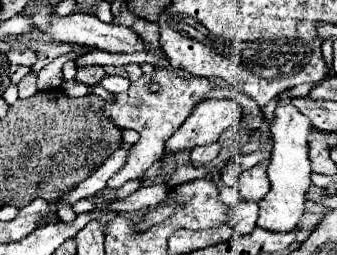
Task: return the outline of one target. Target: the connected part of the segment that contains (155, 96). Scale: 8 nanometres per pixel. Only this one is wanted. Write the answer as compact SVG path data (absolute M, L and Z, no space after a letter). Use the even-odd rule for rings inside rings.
M155 70L153 76L143 74L137 82L131 82L131 88L123 94L115 94L113 100L105 102L105 114L109 118L113 118L113 122L119 128L133 128L141 134L141 140L131 148L125 166L113 174L107 180L109 188L119 188L129 180L141 178L163 154L165 154L165 144L167 140L179 130L179 126L183 124L183 120L189 116L189 112L193 112L193 108L205 98L205 94L215 88L207 78L179 78L177 70ZM151 80L161 84L159 92L151 92Z

